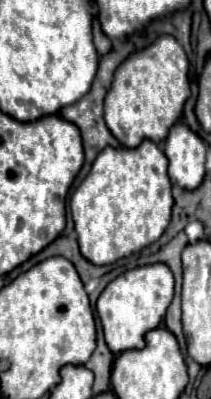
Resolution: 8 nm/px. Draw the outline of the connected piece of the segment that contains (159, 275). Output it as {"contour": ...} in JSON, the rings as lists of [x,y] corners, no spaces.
{"contour":[[[166,263],[142,265],[110,281],[96,303],[104,327],[104,339],[110,351],[118,355],[128,349],[142,349],[144,333],[162,323],[164,313],[172,301],[172,295],[174,295],[174,277]]]}

